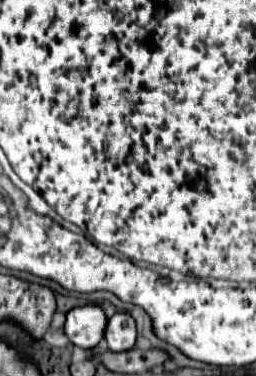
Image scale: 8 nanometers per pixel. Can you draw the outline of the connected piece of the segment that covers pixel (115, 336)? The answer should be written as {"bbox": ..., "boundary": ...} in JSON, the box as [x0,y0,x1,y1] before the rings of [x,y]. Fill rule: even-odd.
{"bbox":[106,314,136,352],"boundary":[[[114,314],[106,326],[106,342],[114,352],[130,350],[136,342],[136,322],[130,314]]]}

